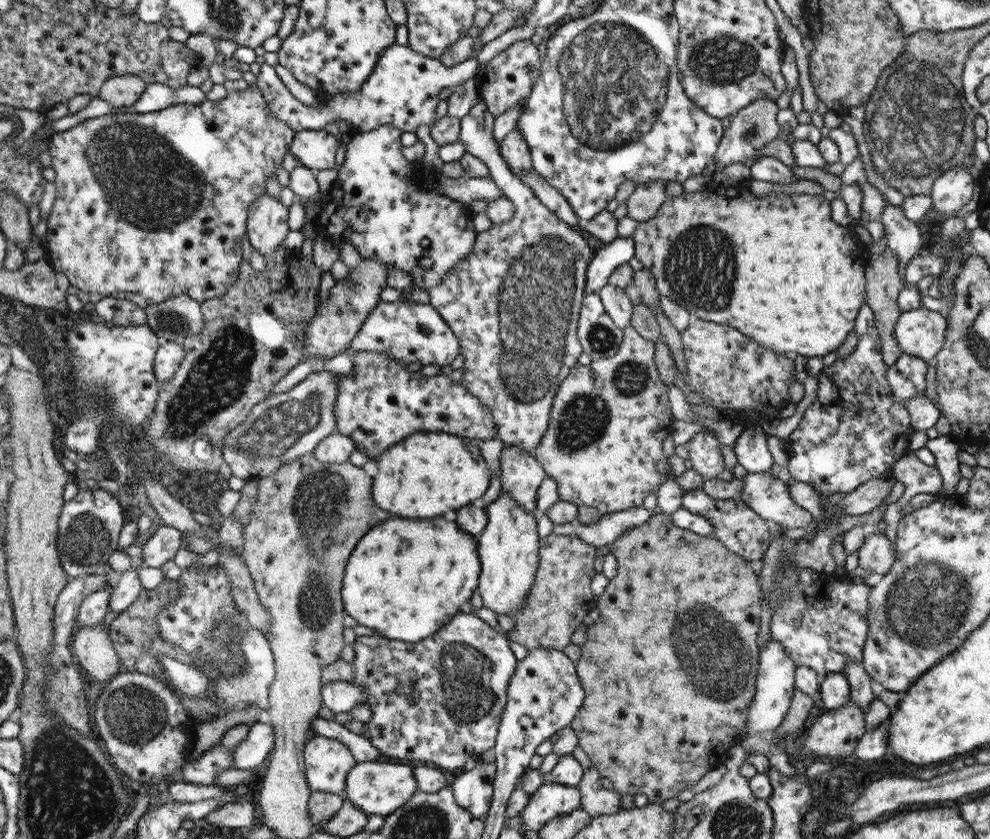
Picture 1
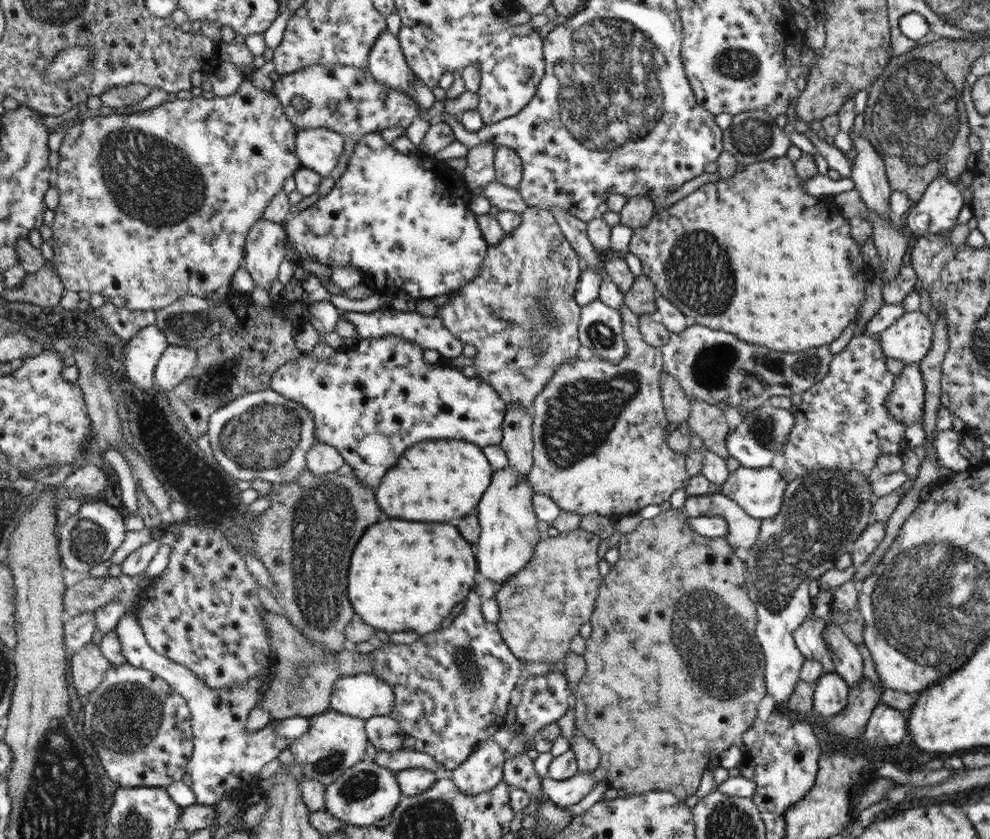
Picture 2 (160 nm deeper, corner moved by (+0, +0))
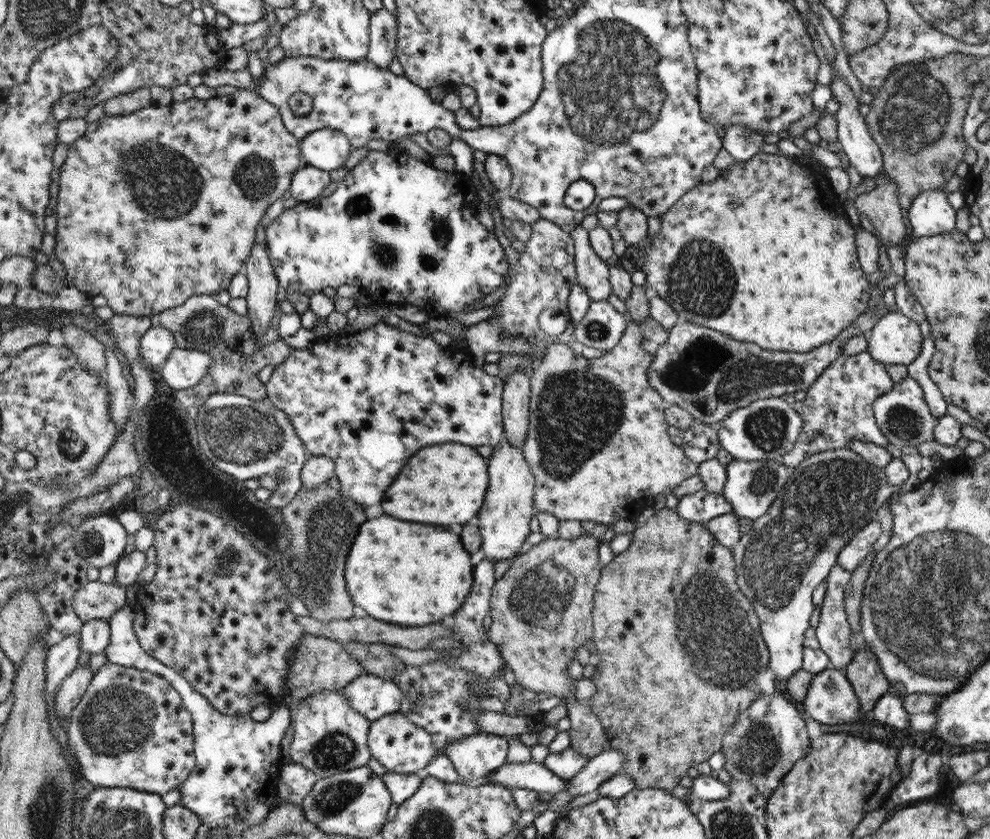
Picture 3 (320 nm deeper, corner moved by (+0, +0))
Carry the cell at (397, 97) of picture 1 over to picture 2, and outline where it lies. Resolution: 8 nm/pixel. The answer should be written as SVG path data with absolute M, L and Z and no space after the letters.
M384 29L369 54L369 65L366 67L373 77L383 85L400 89L403 93L415 96L412 82L419 80L410 70L401 49L400 39Z

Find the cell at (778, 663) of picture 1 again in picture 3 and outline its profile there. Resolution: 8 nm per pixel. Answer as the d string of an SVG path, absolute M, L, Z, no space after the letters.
M850 448L825 450L807 456L790 470L787 483L766 514L754 519L751 529L738 539L738 545L733 549L737 583L742 594L750 599L755 608L761 636L769 650L769 666L777 680L787 681L802 666L802 642L805 632L810 628L810 616L815 609L812 597L814 590L837 564L842 547L867 522L876 519L878 509L894 493L899 493L899 486L888 482L884 469L861 459Z

